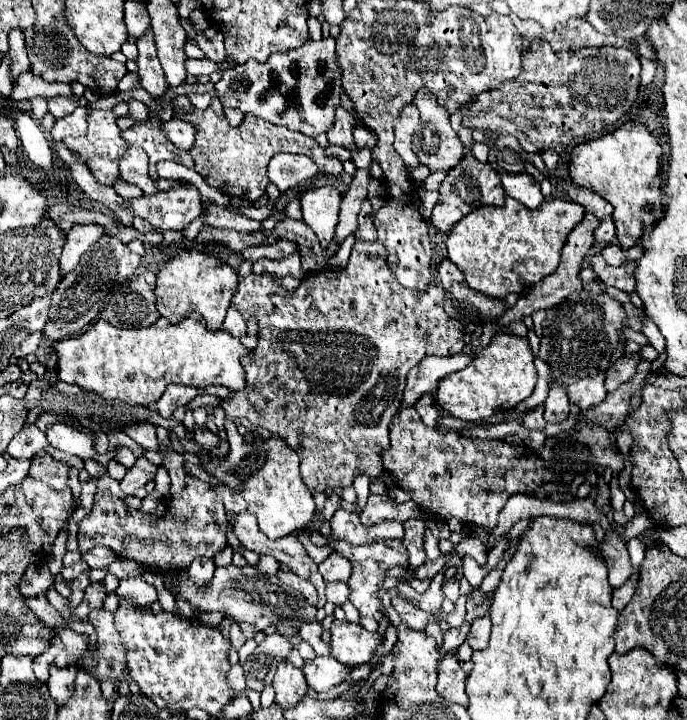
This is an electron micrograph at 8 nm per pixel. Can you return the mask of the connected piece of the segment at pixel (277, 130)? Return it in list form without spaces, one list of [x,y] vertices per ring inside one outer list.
[[[216,97],[212,99],[210,107],[204,111],[200,109],[186,111],[182,107],[174,107],[174,115],[196,127],[198,131],[196,141],[194,147],[190,149],[194,169],[204,177],[204,181],[210,187],[222,191],[224,195],[238,197],[250,203],[258,201],[266,193],[266,185],[268,185],[266,167],[276,153],[304,153],[320,167],[320,171],[328,171],[328,173],[334,171],[334,167],[330,167],[330,161],[334,159],[326,157],[324,149],[312,137],[290,131],[286,127],[276,127],[254,115],[244,115],[242,123],[238,127],[232,127],[226,121],[224,107]]]

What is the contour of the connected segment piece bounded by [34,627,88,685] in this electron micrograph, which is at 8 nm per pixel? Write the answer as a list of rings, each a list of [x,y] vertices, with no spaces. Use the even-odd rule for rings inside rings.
[[[68,627],[58,629],[52,635],[52,645],[34,659],[34,673],[36,673],[38,681],[46,685],[50,665],[66,667],[70,663],[76,663],[86,649],[88,649],[88,637],[86,635],[74,633]]]

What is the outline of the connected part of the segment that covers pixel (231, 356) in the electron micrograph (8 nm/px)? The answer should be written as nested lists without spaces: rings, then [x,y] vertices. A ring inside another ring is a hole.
[[[196,313],[176,325],[160,317],[146,329],[116,329],[98,319],[84,335],[54,343],[54,351],[58,353],[60,381],[76,383],[106,401],[118,399],[132,407],[154,405],[170,383],[198,389],[222,385],[230,391],[246,387],[240,359],[248,355],[248,349],[224,329],[208,331],[204,319]]]

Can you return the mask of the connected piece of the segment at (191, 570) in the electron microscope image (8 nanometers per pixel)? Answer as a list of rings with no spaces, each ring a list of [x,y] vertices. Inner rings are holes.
[[[196,557],[196,561],[192,561],[192,565],[188,567],[188,579],[194,583],[194,585],[210,585],[212,581],[212,575],[214,575],[214,561],[212,559],[204,559],[204,557]]]

